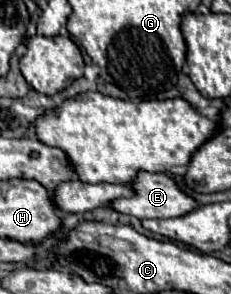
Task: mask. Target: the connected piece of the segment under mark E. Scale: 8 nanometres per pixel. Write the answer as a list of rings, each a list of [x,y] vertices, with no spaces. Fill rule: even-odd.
[[[140,172],[132,182],[134,196],[118,198],[110,206],[118,212],[144,218],[178,218],[198,208],[198,202],[186,194],[168,174]]]

